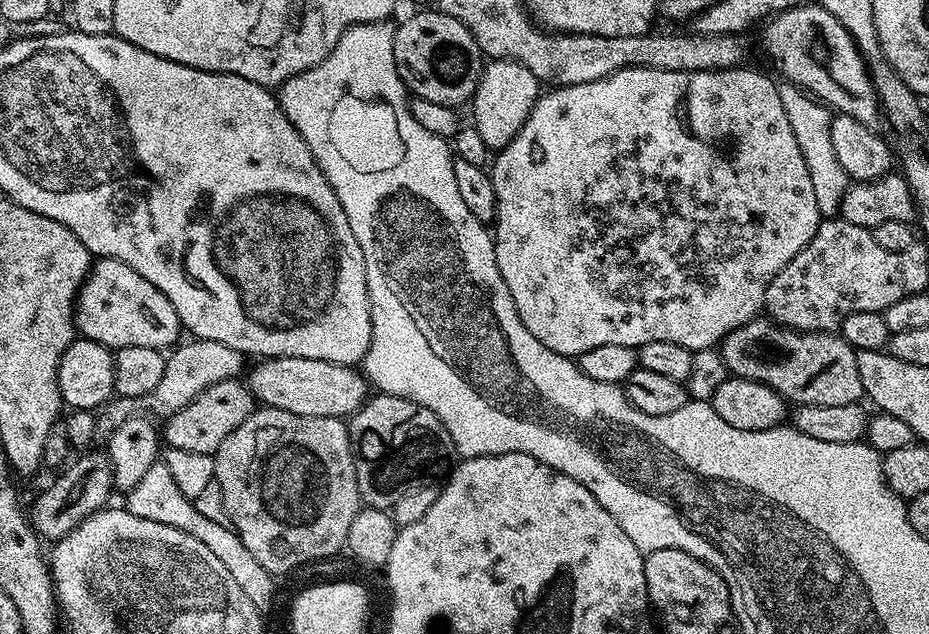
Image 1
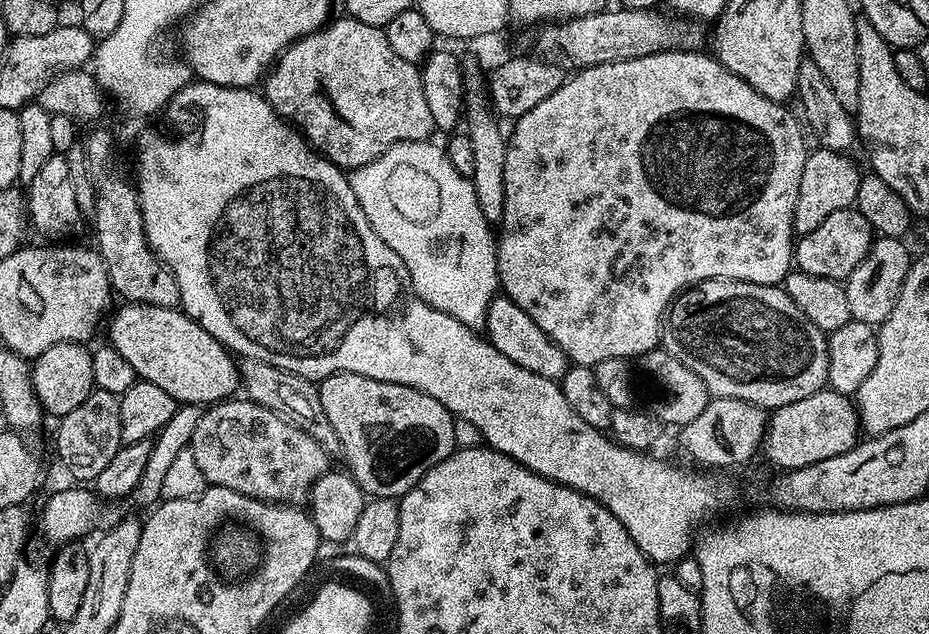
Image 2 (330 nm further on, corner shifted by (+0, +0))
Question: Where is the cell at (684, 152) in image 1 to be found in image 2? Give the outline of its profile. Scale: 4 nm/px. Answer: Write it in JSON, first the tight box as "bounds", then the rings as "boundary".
{"bounds":[496,52,809,366],"boundary":[[[659,52],[650,54],[642,58],[633,60],[623,60],[622,62],[610,62],[609,64],[599,64],[593,68],[581,68],[575,74],[569,75],[565,79],[563,86],[554,90],[550,98],[545,98],[543,102],[538,102],[534,110],[526,110],[526,114],[515,117],[516,124],[510,128],[510,135],[507,137],[508,149],[506,150],[506,174],[504,175],[504,186],[506,188],[506,206],[498,225],[498,239],[496,242],[496,261],[498,262],[498,274],[500,275],[500,288],[503,295],[511,298],[514,303],[526,310],[534,322],[549,338],[555,342],[559,348],[568,355],[572,364],[586,364],[594,366],[598,362],[606,362],[606,358],[638,358],[646,354],[651,348],[657,347],[662,340],[662,325],[664,317],[672,301],[680,295],[686,288],[694,284],[701,284],[703,280],[741,280],[750,282],[758,286],[780,286],[783,285],[788,273],[794,268],[794,202],[798,202],[798,182],[802,182],[802,166],[806,162],[809,151],[802,146],[803,127],[799,119],[796,120],[787,112],[785,105],[779,100],[771,100],[758,90],[754,90],[738,74],[726,70],[715,55],[699,52]]]}

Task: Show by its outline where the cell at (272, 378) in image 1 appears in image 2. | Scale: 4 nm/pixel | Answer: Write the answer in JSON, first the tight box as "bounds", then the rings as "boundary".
{"bounds":[106,303,242,406],"boundary":[[[125,303],[123,307],[117,307],[111,313],[106,324],[106,340],[114,350],[118,350],[118,354],[122,354],[122,358],[126,358],[126,362],[130,362],[130,366],[134,366],[141,381],[148,381],[166,391],[176,400],[177,405],[211,406],[237,395],[242,384],[237,361],[233,353],[229,352],[222,342],[218,342],[218,338],[214,338],[214,334],[206,334],[206,330],[202,330],[202,326],[198,326],[198,322],[191,320],[180,308],[129,303]]]}

